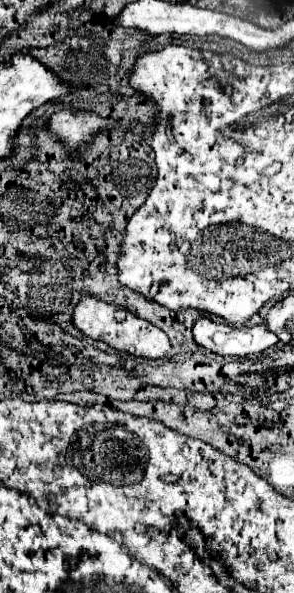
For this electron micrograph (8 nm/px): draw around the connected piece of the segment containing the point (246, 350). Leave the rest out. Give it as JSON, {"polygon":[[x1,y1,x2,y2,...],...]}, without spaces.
{"polygon":[[200,317,194,323,192,335,196,345,218,355,234,355,234,357,262,353,278,343,274,339,274,333,266,331,264,325,234,327,228,323,214,323,206,317]]}

